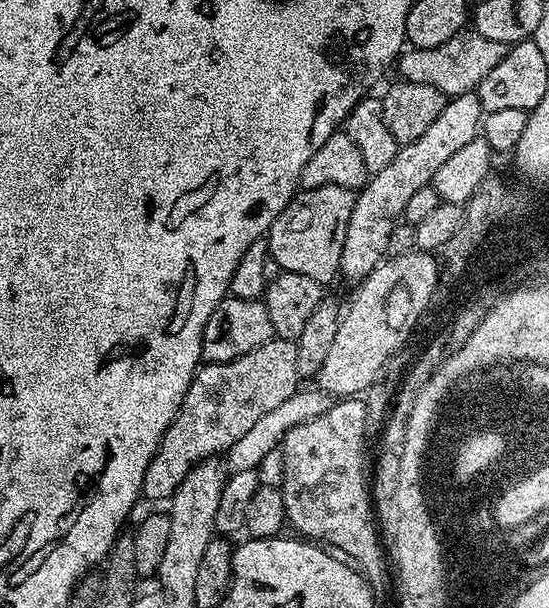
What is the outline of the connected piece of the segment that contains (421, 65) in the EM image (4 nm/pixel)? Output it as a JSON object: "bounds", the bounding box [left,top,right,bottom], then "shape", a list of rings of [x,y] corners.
{"bounds":[397,28,508,96],"shape":[[[467,28],[464,29],[463,33],[445,40],[445,44],[437,44],[437,48],[404,49],[397,59],[398,77],[405,82],[429,84],[448,96],[470,94],[478,91],[481,80],[485,80],[485,76],[489,76],[489,72],[493,68],[497,68],[497,64],[501,64],[501,60],[505,60],[508,49],[508,43],[498,42],[497,40],[485,40],[485,36],[481,36],[474,28]]]}

